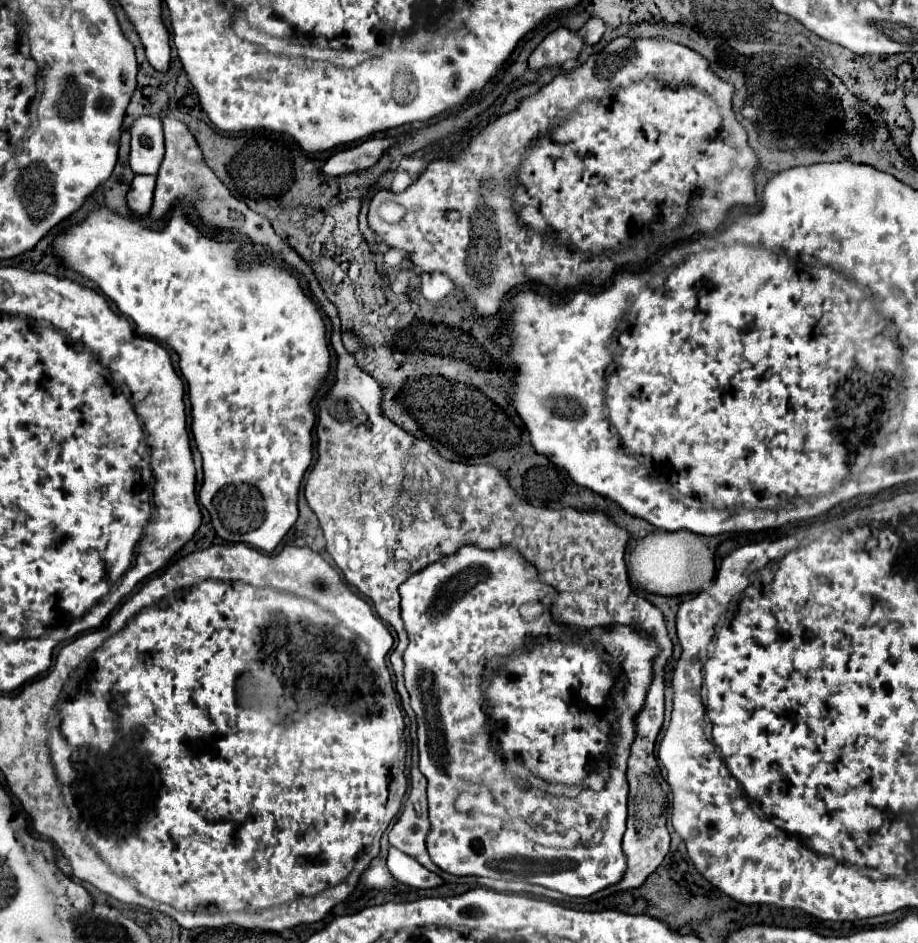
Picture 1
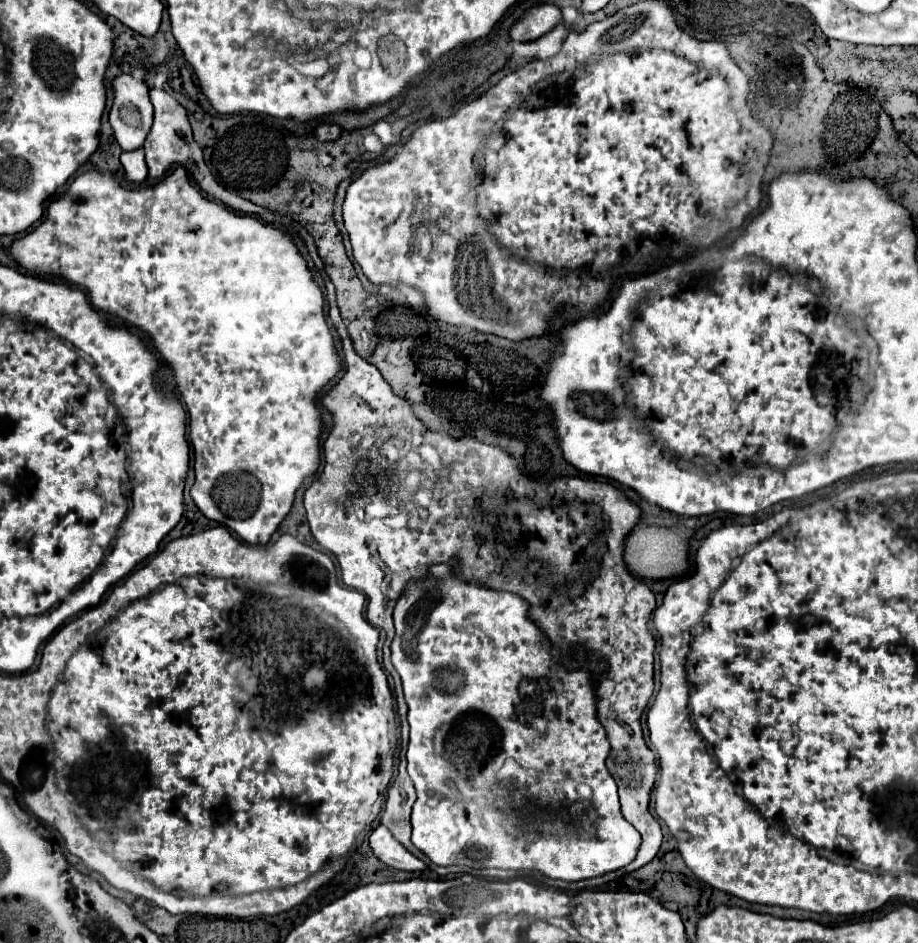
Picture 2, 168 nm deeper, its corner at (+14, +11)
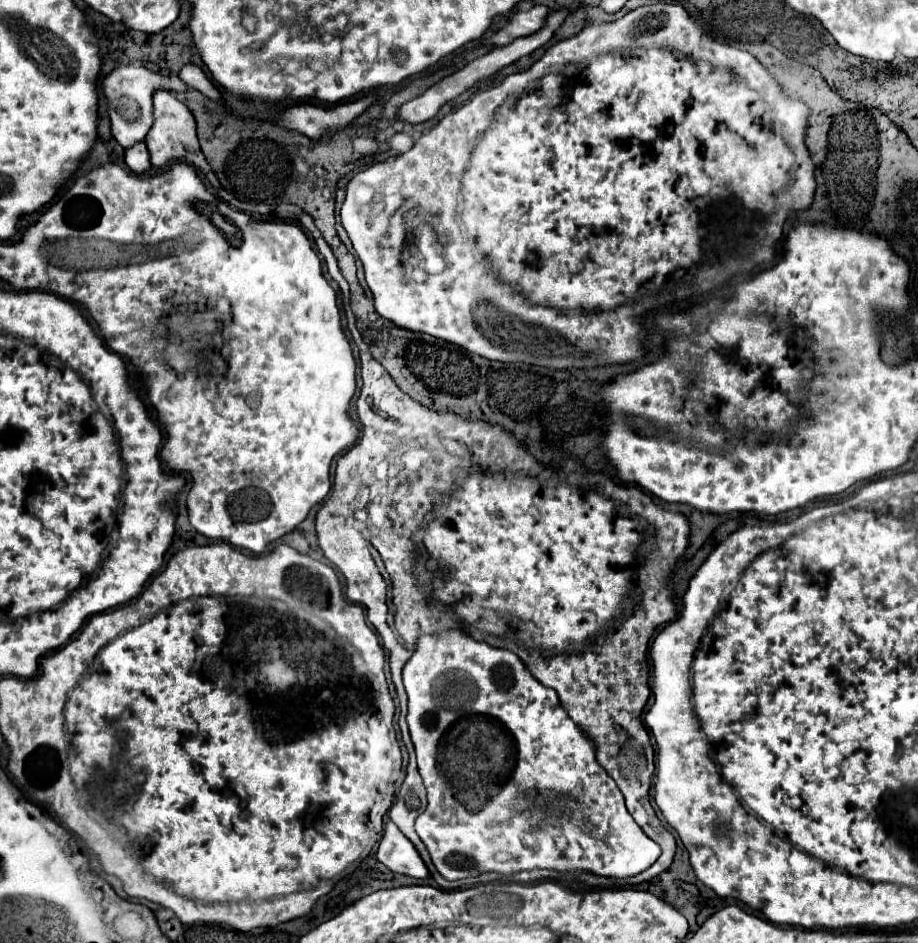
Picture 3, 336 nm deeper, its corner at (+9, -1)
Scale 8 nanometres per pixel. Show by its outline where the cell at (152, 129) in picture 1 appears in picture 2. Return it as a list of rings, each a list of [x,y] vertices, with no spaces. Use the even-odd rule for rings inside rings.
[[[122,74],[112,80],[112,86],[114,104],[110,110],[110,124],[120,148],[130,152],[144,144],[152,126],[154,110],[148,96],[148,84],[132,74]]]

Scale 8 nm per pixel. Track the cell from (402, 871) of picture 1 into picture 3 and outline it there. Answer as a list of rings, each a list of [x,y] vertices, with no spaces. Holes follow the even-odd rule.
[[[389,820],[379,842],[377,860],[385,864],[395,874],[405,874],[411,878],[429,878],[429,870],[423,864],[415,846],[401,834],[401,830]]]

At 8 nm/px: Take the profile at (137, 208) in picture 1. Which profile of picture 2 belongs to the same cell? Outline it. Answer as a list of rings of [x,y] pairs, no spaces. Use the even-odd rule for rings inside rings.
[[[132,150],[132,152],[122,152],[122,166],[126,170],[126,178],[130,182],[144,182],[148,176],[148,166],[144,162],[144,150]]]

